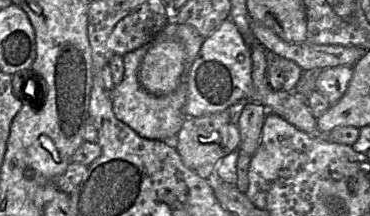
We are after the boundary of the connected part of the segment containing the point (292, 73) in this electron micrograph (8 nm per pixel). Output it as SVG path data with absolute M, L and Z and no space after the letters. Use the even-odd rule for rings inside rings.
M266 51L267 78L271 89L292 92L303 70L293 61Z

